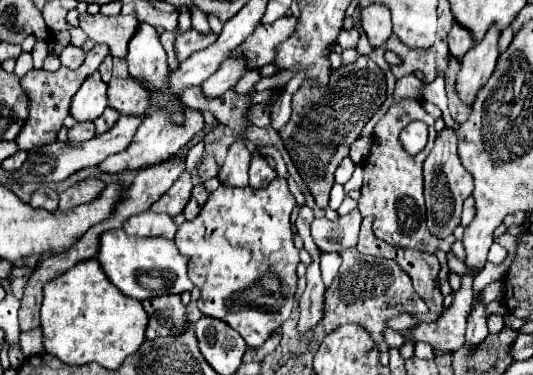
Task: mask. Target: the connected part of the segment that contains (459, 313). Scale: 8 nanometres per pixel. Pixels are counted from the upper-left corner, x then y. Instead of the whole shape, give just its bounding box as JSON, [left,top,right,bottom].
[403,275,473,355]

